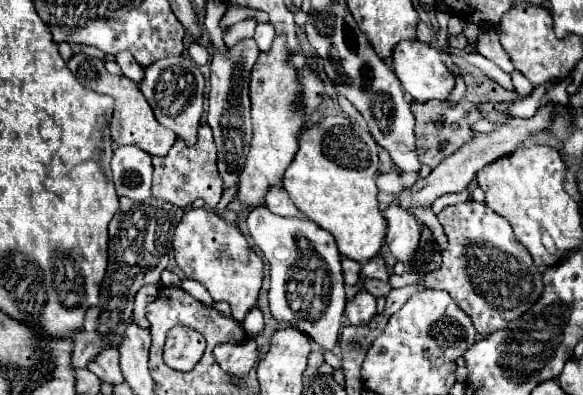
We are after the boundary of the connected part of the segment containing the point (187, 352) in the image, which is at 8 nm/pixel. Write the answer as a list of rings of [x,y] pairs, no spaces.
[[[177,326],[167,332],[163,360],[173,370],[193,370],[205,350],[205,338],[193,328]]]

